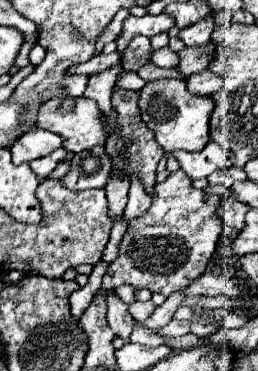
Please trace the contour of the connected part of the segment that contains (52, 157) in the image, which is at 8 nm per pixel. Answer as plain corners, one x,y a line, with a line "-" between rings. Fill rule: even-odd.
58,148
58,150
54,150
52,154
48,154
48,156
44,156
44,158
36,158
36,160
32,160
32,162
28,162
28,164
30,164
30,168
38,174
38,178
46,178
46,176
58,166
58,162
64,160
64,156
66,156
66,150
64,150
64,148

